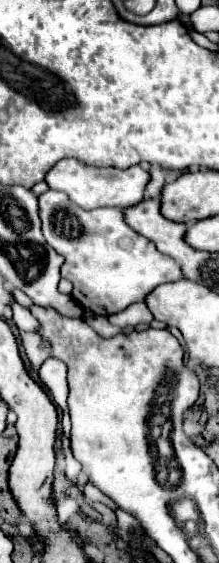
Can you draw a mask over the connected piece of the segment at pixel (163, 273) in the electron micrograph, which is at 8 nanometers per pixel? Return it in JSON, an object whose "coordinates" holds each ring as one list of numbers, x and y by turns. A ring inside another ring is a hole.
{"coordinates":[[46,191,40,195,38,207,46,241,66,259,62,265,62,277,74,285,72,299,94,315,110,317,120,313,128,305,144,301,146,293,154,287,182,277,182,271,172,257,160,253,152,241,124,223,122,209,86,211,60,191]]}

